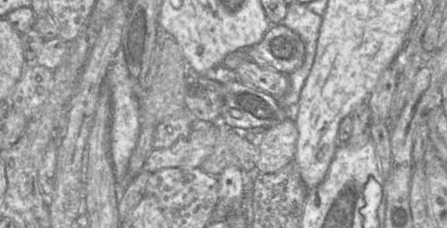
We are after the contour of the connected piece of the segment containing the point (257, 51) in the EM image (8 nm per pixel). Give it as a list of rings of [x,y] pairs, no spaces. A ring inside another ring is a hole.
[[[283,23],[271,25],[262,40],[247,48],[249,58],[262,68],[289,75],[298,69],[305,57],[299,35]]]

